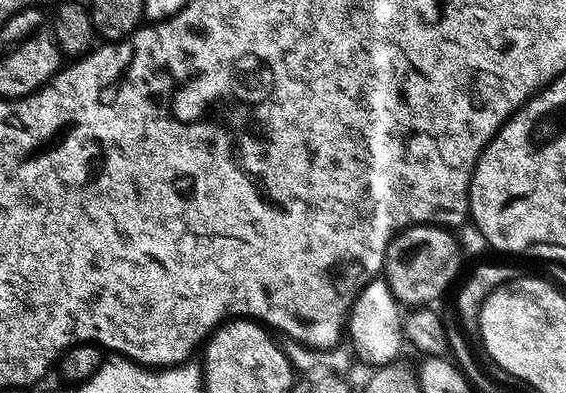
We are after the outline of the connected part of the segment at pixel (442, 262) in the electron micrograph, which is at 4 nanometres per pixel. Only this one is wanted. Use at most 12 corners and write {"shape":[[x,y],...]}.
{"shape":[[409,225],[382,277],[401,306],[436,303],[461,276],[451,228]]}

